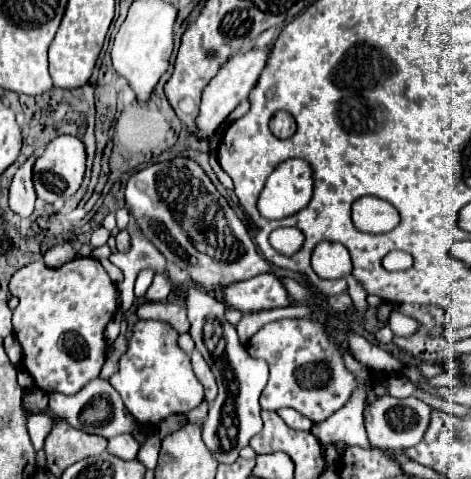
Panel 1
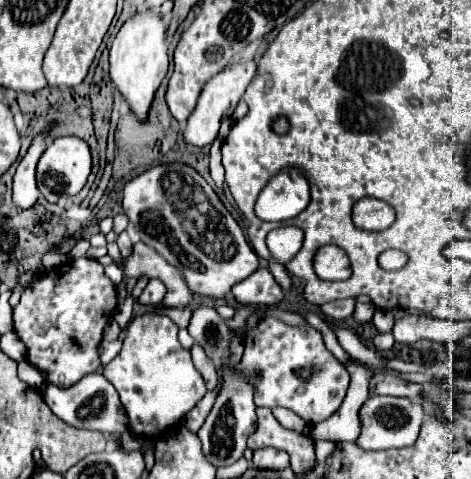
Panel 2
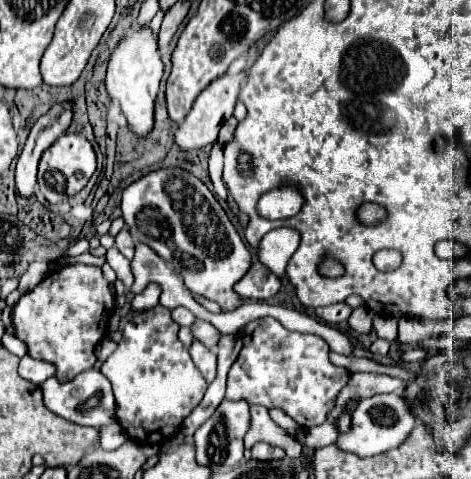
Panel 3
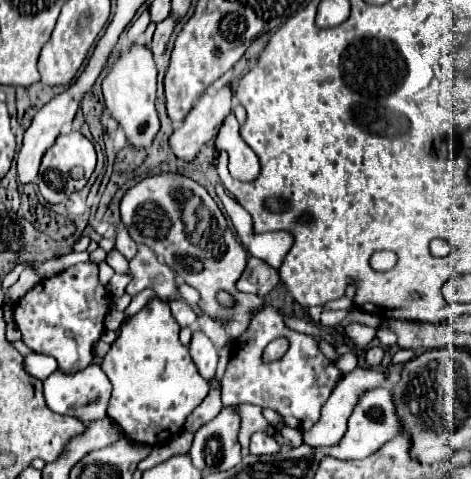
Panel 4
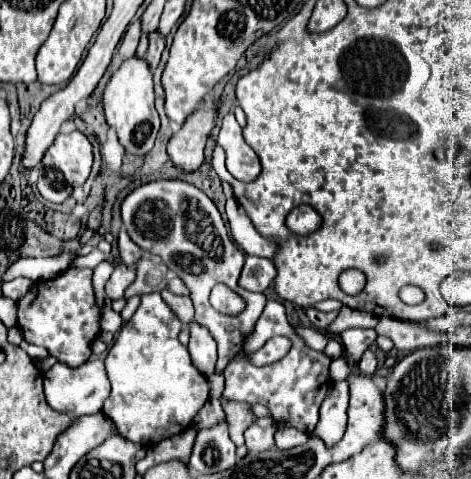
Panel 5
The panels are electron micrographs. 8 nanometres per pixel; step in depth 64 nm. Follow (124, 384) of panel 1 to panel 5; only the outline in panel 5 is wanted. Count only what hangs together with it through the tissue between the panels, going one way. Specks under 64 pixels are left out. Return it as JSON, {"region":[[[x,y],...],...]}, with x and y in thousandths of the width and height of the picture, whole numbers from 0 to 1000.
{"region":[[[306,614],[301,635],[289,647],[289,656],[255,685],[255,693],[242,706],[242,718],[229,731],[229,743],[221,752],[229,789],[238,797],[238,823],[221,839],[217,860],[246,885],[251,906],[263,910],[276,923],[323,931],[340,919],[369,910],[374,902],[386,902],[403,889],[416,860],[433,848],[442,835],[442,793],[412,768],[399,727],[382,718],[378,693],[382,693],[382,668],[361,647],[361,639],[344,626],[340,614]]]}

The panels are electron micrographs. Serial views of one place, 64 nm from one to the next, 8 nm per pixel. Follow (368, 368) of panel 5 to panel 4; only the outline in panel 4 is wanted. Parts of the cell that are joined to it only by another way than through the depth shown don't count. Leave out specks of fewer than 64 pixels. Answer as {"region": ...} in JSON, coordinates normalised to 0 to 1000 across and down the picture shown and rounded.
{"region":[[[807,718],[803,722],[790,722],[786,731],[777,731],[777,764],[781,768],[803,764],[811,756],[811,747],[815,747],[815,727]]]}

